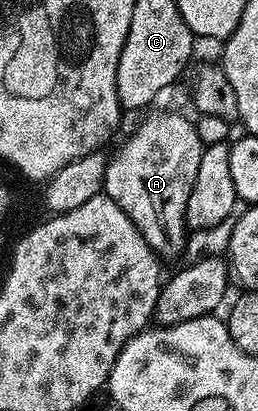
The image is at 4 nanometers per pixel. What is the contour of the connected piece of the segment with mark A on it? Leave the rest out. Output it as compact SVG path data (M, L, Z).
M148 112L143 122L135 129L135 134L124 143L119 149L116 157L112 156L107 163L107 170L103 176L103 193L113 199L113 203L117 203L117 207L121 207L121 211L125 211L125 215L129 215L129 219L133 219L133 223L137 227L137 231L141 231L141 235L145 239L145 243L149 243L149 247L153 250L156 257L166 259L166 257L179 257L183 252L185 238L188 236L187 220L185 219L185 207L189 203L189 191L193 191L193 183L197 179L197 167L201 167L201 155L205 146L201 143L201 139L195 130L195 121L192 118L182 117L179 113L151 113Z

